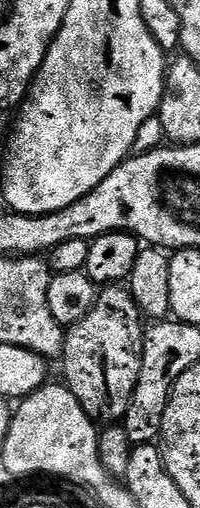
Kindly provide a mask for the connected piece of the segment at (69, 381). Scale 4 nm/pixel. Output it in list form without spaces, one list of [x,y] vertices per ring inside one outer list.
[[[125,286],[102,287],[93,309],[79,322],[68,325],[65,351],[59,357],[65,367],[63,384],[98,425],[113,426],[125,419],[143,366],[145,329],[139,306]]]

